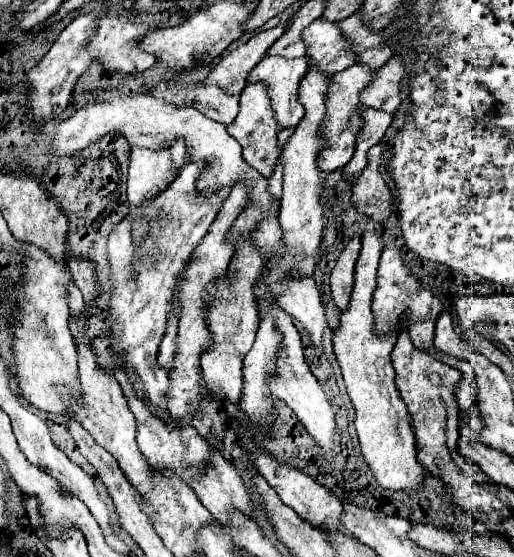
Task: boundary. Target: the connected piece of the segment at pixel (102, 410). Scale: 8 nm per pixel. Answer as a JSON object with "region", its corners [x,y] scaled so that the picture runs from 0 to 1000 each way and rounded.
{"region":[[[156,612],[156,616],[148,616],[148,627],[152,627],[156,691],[160,691],[163,706],[160,706],[160,716],[140,731],[140,738],[152,749],[152,756],[160,759],[160,767],[187,788],[187,795],[198,799],[230,828],[233,842],[241,846],[245,860],[261,871],[261,878],[276,892],[288,892],[288,885],[300,874],[300,867],[292,860],[296,846],[292,846],[280,817],[272,817],[272,806],[265,795],[265,752],[261,752],[257,738],[249,734],[241,706],[233,702],[233,691],[222,677],[210,677],[195,666],[171,616]]]}

